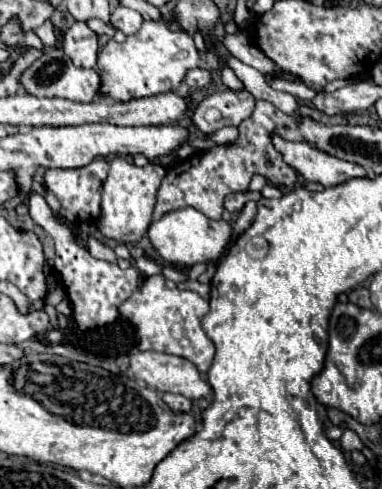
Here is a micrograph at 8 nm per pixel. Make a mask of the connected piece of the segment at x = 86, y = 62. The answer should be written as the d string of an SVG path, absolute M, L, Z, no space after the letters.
M75 22L63 38L63 52L77 68L93 68L97 64L99 36L85 22Z

